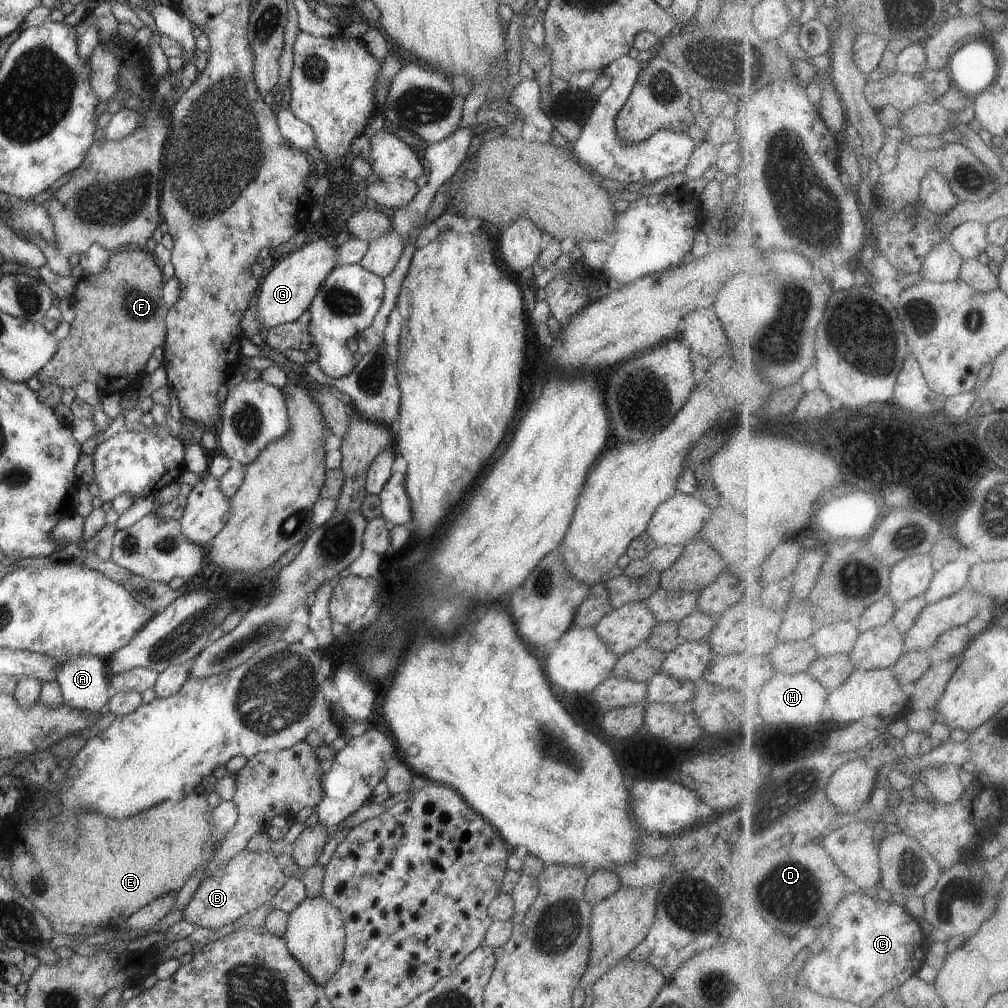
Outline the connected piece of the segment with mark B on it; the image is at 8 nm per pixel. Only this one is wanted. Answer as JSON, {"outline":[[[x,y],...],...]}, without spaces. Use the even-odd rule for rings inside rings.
{"outline":[[[244,849],[231,858],[219,871],[202,880],[192,900],[183,908],[184,920],[216,931],[225,924],[238,920],[244,914],[260,908],[263,904],[268,904],[288,879],[289,877],[278,865],[276,854],[270,850],[259,854]]]}

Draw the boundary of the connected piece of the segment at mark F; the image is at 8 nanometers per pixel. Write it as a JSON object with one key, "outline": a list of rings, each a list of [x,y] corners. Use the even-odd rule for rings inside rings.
{"outline":[[[145,248],[112,252],[100,274],[87,273],[76,283],[71,303],[75,306],[75,318],[70,323],[71,329],[65,339],[60,339],[57,352],[40,369],[36,378],[41,384],[58,385],[60,388],[75,389],[82,381],[92,382],[99,388],[100,395],[123,393],[132,387],[141,386],[146,374],[146,362],[158,346],[164,346],[167,326],[166,315],[170,306],[163,299],[163,284],[166,281],[162,274],[160,262],[152,252]]]}

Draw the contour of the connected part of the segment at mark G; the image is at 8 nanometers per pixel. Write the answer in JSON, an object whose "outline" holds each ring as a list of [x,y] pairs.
{"outline":[[[319,237],[318,240],[304,243],[300,248],[294,250],[290,248],[277,261],[273,270],[266,277],[262,277],[254,304],[258,310],[263,332],[273,326],[295,321],[306,312],[324,279],[338,266],[338,246],[339,244]]]}

